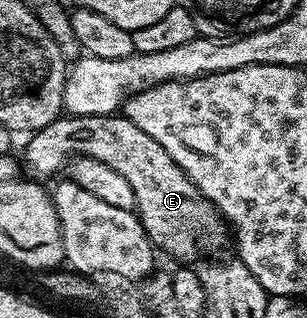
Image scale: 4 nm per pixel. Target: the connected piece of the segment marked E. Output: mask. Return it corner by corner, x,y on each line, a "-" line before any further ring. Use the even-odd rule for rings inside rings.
62,114
55,122
51,122
51,126
43,126
38,132
32,133
28,140
29,145
25,148
25,164
29,167
30,177
53,176
61,167
62,171
74,158
90,156
103,162
103,166
111,166
115,174
127,178
131,190
135,190
135,202
137,203
135,211
141,218
145,233
153,241
154,249
161,251
162,248
167,255
181,260
177,262
193,262
189,260
196,258
197,251
213,252
216,248
223,247
225,238
228,239
227,225
221,219
221,213
217,211
217,207
193,185
191,178
187,178
185,171
173,161
171,154
167,154
167,150
163,150
163,146
159,146
159,142
155,142
155,138
151,138
151,134
143,134
143,130
139,130
139,126
135,126
135,122
131,122
123,114
111,116

